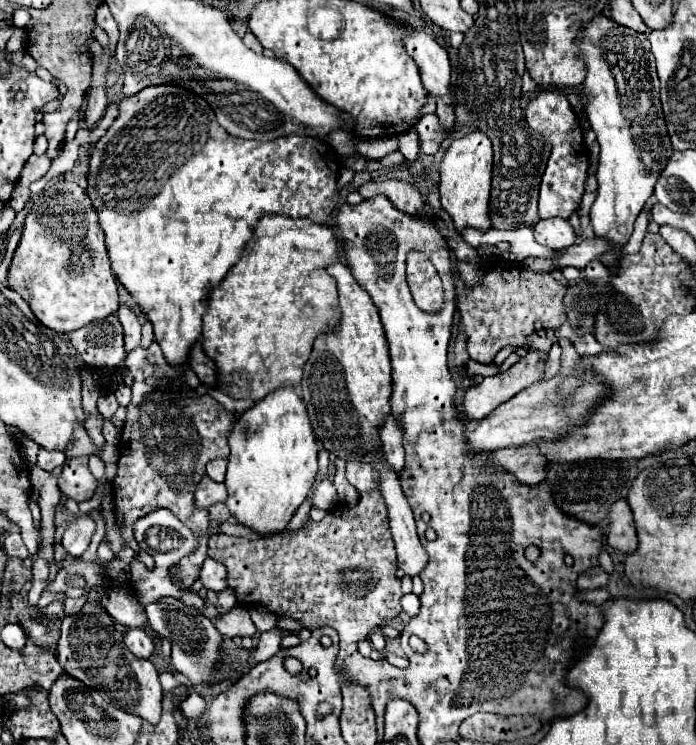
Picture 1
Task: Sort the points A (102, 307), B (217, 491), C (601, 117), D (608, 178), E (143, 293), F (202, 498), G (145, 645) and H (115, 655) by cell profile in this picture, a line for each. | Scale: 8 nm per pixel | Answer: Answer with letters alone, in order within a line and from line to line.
A
B F
C D
E
G
H

